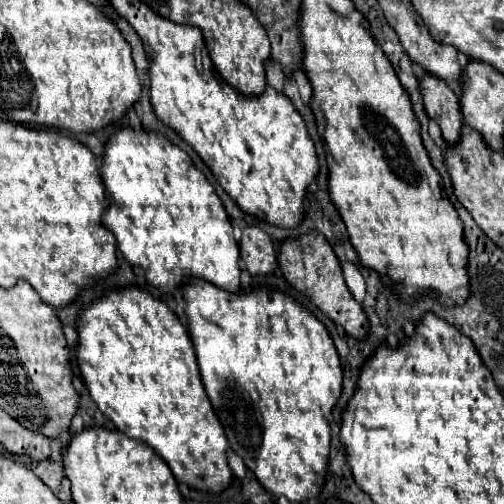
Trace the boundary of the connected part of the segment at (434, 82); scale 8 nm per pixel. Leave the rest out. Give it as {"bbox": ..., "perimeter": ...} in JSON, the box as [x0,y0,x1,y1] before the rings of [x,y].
{"bbox":[421,75,461,145],"perimeter":[[[425,75],[421,81],[423,89],[423,101],[427,115],[443,129],[443,137],[449,145],[457,145],[461,139],[461,105],[455,91],[441,79],[433,75]]]}

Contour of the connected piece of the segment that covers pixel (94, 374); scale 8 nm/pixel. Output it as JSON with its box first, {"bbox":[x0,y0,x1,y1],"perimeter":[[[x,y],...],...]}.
{"bbox":[77,289,233,493],"perimeter":[[[117,289],[109,291],[99,301],[85,305],[77,331],[79,369],[99,411],[107,415],[121,433],[129,435],[129,439],[141,439],[157,451],[157,455],[171,467],[177,481],[203,493],[221,493],[227,489],[233,479],[227,461],[229,443],[205,393],[189,331],[181,325],[173,311],[143,289]]]}

